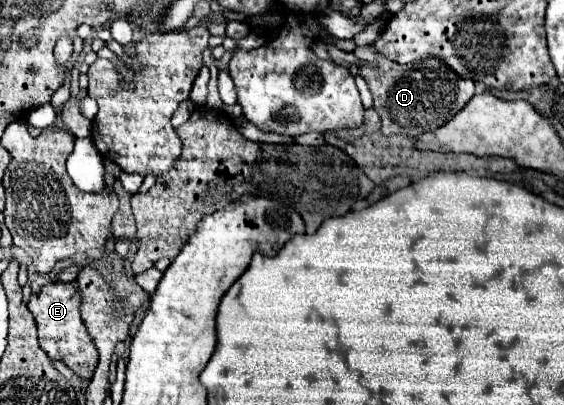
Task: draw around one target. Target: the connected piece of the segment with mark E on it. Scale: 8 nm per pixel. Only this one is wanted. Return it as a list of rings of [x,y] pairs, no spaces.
[[[73,281],[73,283],[49,283],[49,285],[45,285],[39,295],[31,295],[31,301],[27,307],[37,321],[41,349],[51,359],[61,359],[67,367],[77,371],[81,377],[89,379],[97,367],[99,355],[97,355],[97,349],[95,349],[87,329],[85,329],[85,323],[81,321],[79,305],[81,305],[81,297],[77,291],[77,283]]]

